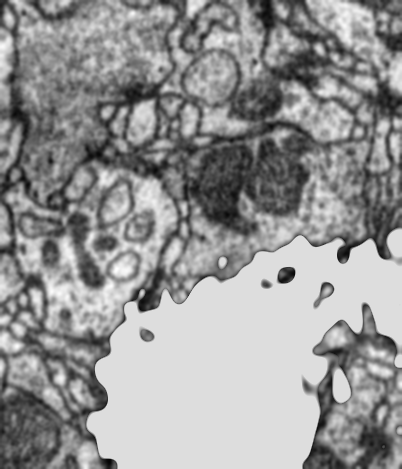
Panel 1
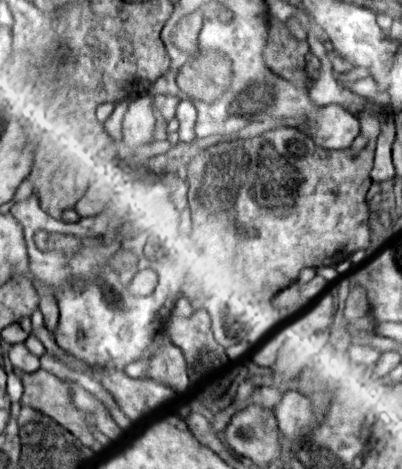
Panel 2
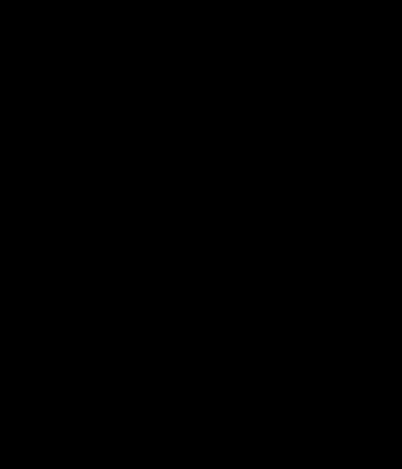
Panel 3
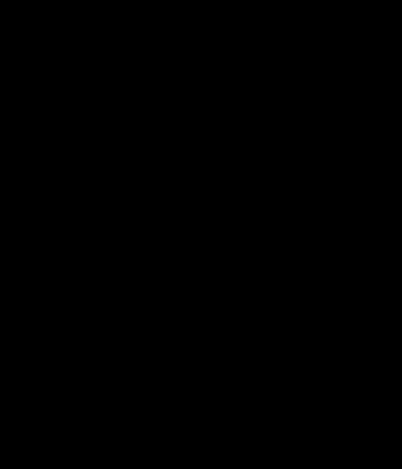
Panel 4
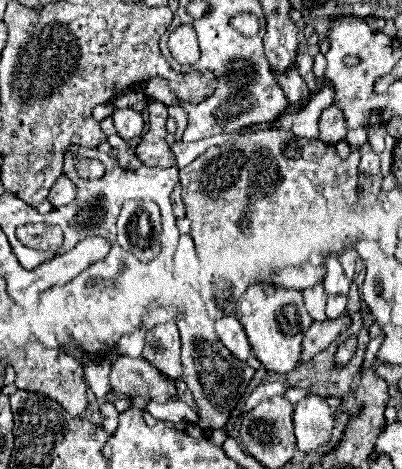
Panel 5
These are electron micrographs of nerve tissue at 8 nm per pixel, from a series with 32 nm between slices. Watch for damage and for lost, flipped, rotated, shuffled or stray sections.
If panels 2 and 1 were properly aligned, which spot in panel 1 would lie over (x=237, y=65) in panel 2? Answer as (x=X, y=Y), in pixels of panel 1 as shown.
(x=241, y=67)

